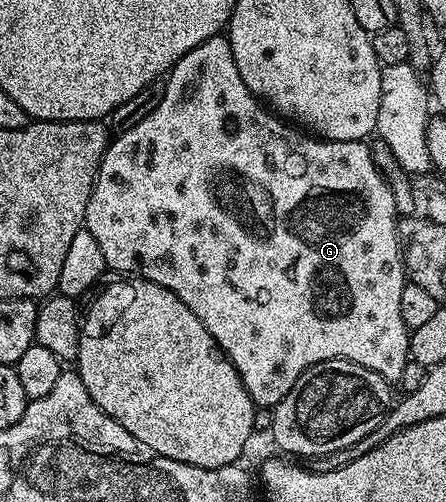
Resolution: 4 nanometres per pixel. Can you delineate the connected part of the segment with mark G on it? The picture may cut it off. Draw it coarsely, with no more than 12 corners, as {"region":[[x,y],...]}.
{"region":[[223,34],[109,142],[84,214],[273,409],[399,384],[406,270],[364,141]]}

